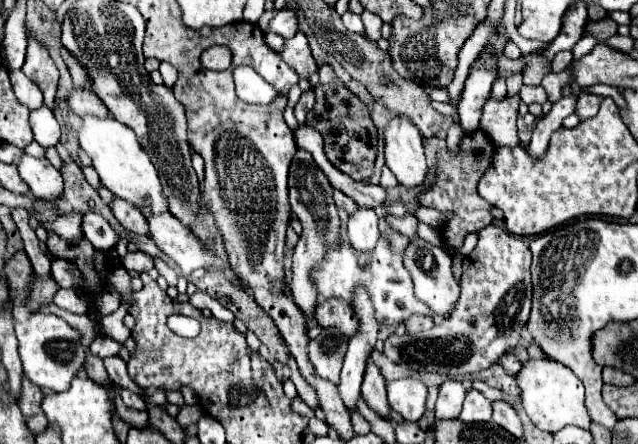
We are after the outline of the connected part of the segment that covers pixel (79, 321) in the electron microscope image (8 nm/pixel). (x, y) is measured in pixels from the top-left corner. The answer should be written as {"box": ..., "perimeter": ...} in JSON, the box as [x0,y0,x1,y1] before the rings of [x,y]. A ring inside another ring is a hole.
{"box":[44,302,96,347],"perimeter":[[[48,302],[44,308],[48,308],[52,314],[61,317],[75,330],[78,330],[82,336],[82,345],[86,347],[90,346],[96,337],[96,327],[87,315],[70,313],[62,308],[58,308],[58,306],[56,306],[56,304],[52,304],[52,302]]]}

